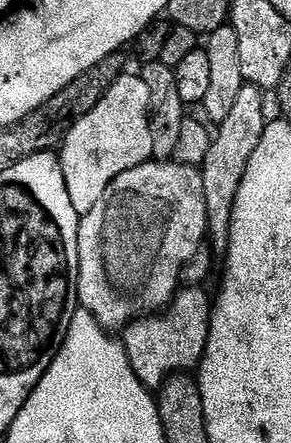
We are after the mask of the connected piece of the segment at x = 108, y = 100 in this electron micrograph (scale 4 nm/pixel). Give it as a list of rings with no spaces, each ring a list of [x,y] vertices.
[[[126,72],[111,84],[111,88],[83,116],[65,133],[65,140],[59,147],[59,157],[63,168],[63,180],[67,180],[67,193],[71,195],[71,205],[75,207],[75,212],[84,215],[99,204],[99,199],[103,197],[103,192],[119,177],[123,172],[135,168],[139,164],[150,161],[153,158],[153,145],[151,144],[151,124],[149,123],[149,104],[151,102],[150,93],[147,92],[147,84],[136,73]]]

